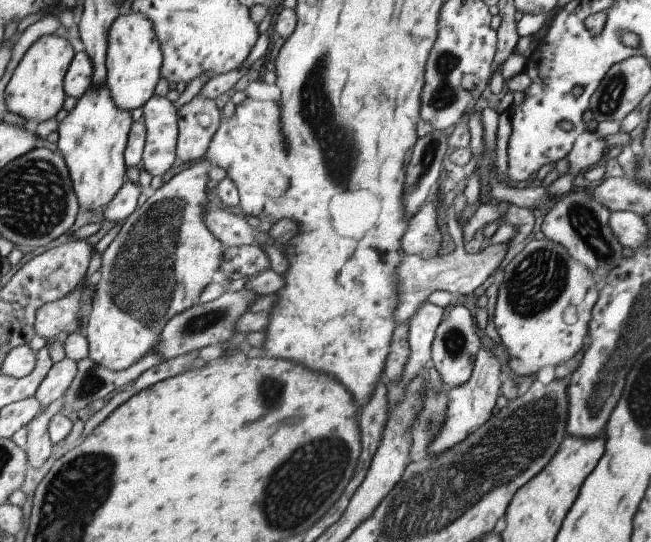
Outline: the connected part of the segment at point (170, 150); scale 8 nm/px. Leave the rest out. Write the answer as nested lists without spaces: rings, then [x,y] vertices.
[[[151,96],[143,108],[145,142],[141,162],[148,177],[163,176],[175,160],[177,108],[159,96]]]

